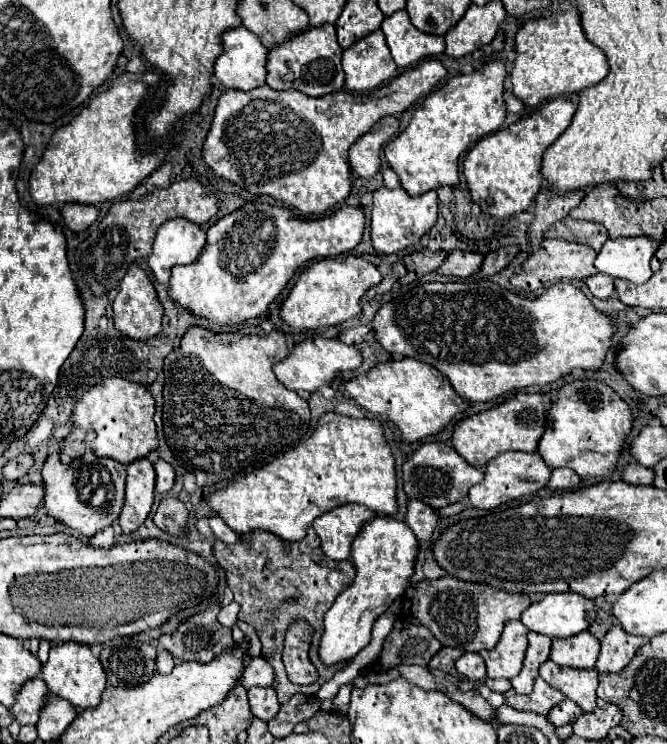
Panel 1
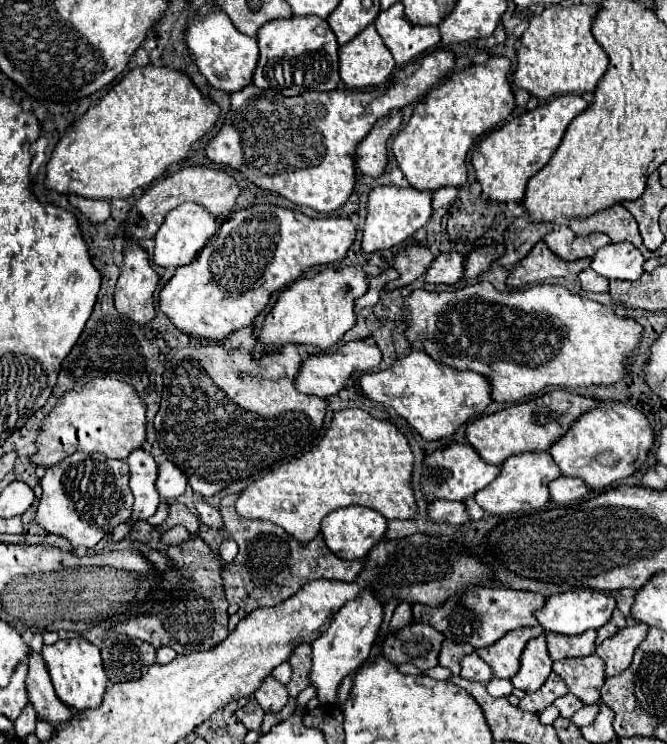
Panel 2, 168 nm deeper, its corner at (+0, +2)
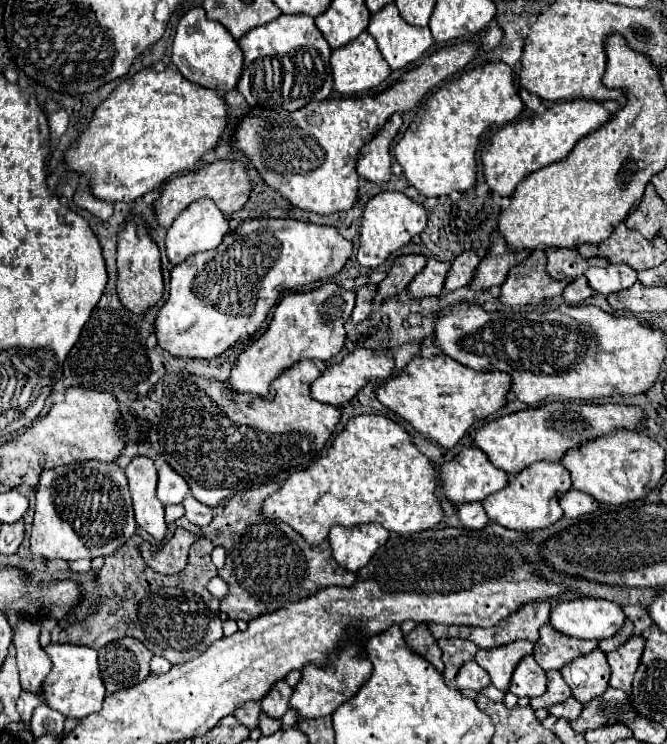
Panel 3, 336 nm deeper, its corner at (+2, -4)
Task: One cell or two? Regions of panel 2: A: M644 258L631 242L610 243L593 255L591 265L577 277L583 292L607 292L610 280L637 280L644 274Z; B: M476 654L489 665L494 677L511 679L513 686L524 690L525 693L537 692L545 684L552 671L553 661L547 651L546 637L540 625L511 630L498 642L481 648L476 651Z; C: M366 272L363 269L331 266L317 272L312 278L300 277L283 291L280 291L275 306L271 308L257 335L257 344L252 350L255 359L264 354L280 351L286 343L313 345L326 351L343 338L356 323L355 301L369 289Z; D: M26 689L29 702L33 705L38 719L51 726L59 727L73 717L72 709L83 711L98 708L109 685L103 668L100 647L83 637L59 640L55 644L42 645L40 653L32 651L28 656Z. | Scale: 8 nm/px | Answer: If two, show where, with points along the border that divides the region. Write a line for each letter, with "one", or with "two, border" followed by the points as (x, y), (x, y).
A: two, border (590, 268), (600, 275), (609, 281)
B: two, border (543, 633), (537, 634), (524, 646), (518, 670), (509, 678)
C: one
D: two, border (41, 652), (42, 660), (46, 666), (55, 694), (71, 709)

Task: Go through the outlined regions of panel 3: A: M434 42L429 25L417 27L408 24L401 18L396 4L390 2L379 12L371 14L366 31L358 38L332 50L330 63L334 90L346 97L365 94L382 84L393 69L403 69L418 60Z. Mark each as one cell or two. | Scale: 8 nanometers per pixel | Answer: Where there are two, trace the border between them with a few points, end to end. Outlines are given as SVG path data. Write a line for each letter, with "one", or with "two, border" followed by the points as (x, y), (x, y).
A: two, border (366, 30), (374, 40), (382, 57), (392, 69)

